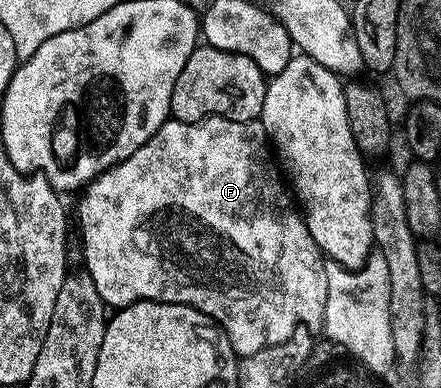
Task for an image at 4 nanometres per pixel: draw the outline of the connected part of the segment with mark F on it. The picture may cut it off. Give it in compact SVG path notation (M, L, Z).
M206 116L203 120L196 120L188 124L182 120L168 119L163 126L159 126L159 130L155 130L155 134L147 142L143 142L143 146L139 146L139 150L135 150L135 154L131 154L131 158L121 160L115 166L111 166L103 174L99 174L94 180L85 185L80 193L81 201L77 204L77 220L75 216L75 224L81 227L81 240L85 243L85 268L84 271L91 278L91 282L95 282L95 290L99 290L99 298L103 298L106 306L113 310L128 308L138 304L140 300L157 300L161 304L186 304L189 308L198 307L210 321L216 322L223 329L224 335L227 337L227 344L237 351L238 357L247 357L255 354L256 351L270 347L272 344L283 342L295 328L302 326L316 326L321 324L325 318L325 303L327 302L327 263L321 257L322 245L315 238L311 238L309 228L305 224L304 215L300 211L292 212L283 201L277 200L277 196L281 196L287 192L287 184L283 179L282 169L279 167L278 161L275 159L274 153L271 151L270 141L265 135L265 128L257 120L231 120L228 116Z

